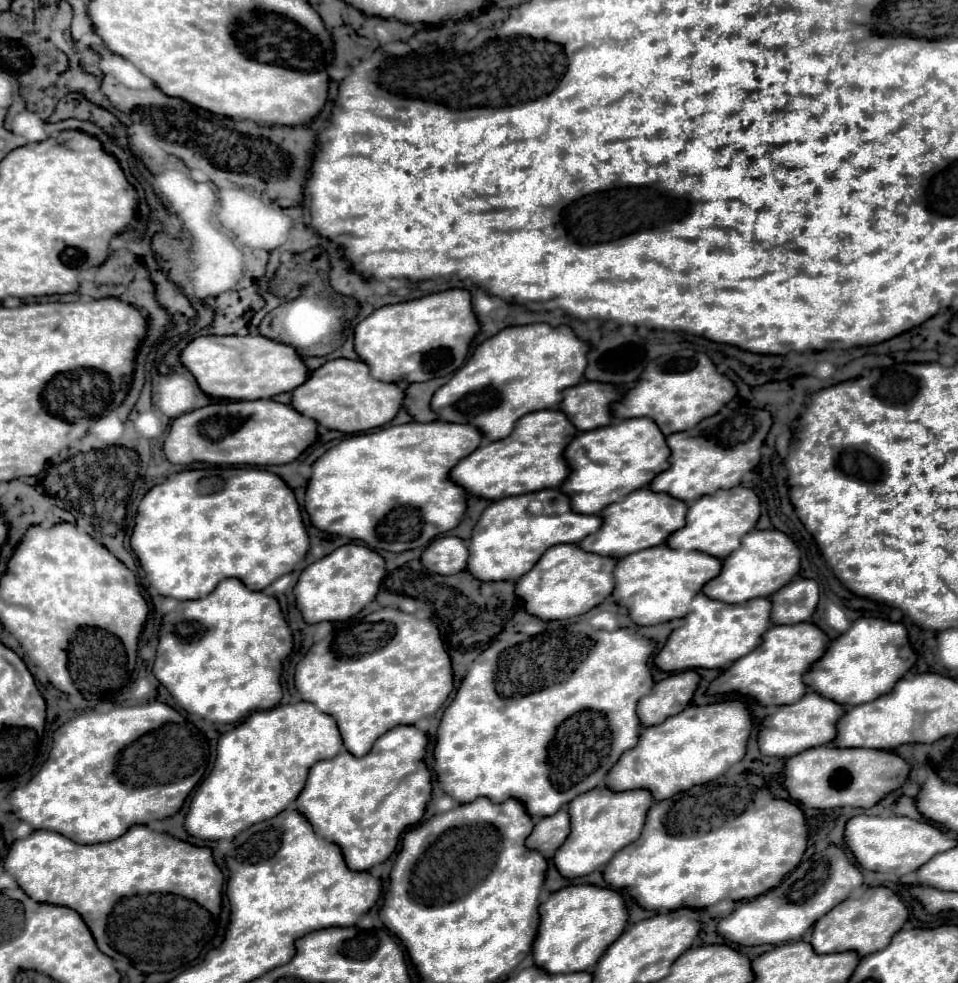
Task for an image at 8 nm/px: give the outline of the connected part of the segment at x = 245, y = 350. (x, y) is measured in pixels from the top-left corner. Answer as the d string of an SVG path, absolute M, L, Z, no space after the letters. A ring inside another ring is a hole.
M197 336L181 350L179 360L207 396L229 400L259 400L291 392L309 374L303 358L291 346L265 336Z

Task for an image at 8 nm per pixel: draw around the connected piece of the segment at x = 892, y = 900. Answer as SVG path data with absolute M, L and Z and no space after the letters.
M869 888L861 896L847 898L831 908L819 922L813 926L811 948L815 954L833 954L833 952L857 952L859 956L873 954L875 950L883 950L891 936L901 930L907 922L907 908L889 888Z

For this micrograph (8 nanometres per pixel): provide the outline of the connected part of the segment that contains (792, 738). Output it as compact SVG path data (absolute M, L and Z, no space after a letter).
M805 694L793 704L779 706L759 726L757 742L761 754L787 758L799 750L809 750L811 746L823 746L831 742L831 722L835 722L835 714L839 714L839 710L843 710L843 706L831 706L831 702L827 702L827 698L819 698L819 694Z

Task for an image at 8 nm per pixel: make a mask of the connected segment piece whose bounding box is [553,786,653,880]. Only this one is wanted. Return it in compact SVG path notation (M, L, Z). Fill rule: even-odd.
M607 786L589 790L587 794L575 798L575 802L569 802L567 812L571 818L571 832L553 856L557 872L563 878L573 880L603 868L615 852L639 838L643 818L647 816L651 804L651 798L647 798L647 794L639 794L639 790L635 790L635 794L631 794L631 790L627 790L627 794L611 794Z

